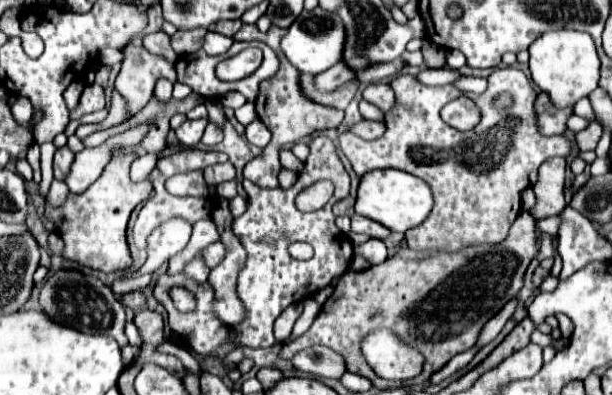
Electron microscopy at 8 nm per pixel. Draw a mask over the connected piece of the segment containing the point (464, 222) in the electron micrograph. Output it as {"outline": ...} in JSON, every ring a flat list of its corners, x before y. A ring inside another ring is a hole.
{"outline":[[511,66,497,68,489,76,489,88,483,94,471,94,471,92,467,94,481,112,481,122,469,132,459,132,459,130,451,128,439,116,441,108,447,102,455,100,457,94,461,94,453,84,423,86,415,80,415,76,397,76,397,78,393,78,393,90,395,90,399,106,395,106,393,110,389,110,385,114,385,124,387,124,385,134,377,140,365,142,365,140,345,132,339,136,339,146,341,146,343,154,347,156,347,160,351,162,357,176,363,176,365,172,377,170,377,168,397,168,397,170,405,170,413,176,419,176,421,180,425,180,431,186,435,204,433,204,429,218,421,226,411,228,405,234,407,246,413,250,427,250,427,248,459,250,463,246,479,244,479,242,491,242,491,244,503,242,509,234,511,224,515,222,515,218,521,212,521,194,519,192,525,188,531,188,537,182,539,166,553,156,567,158,573,152,573,142,565,134,543,136,539,132,535,106,533,106,537,92,535,92,533,84,529,82,529,78,519,68,511,68],[501,94,511,96,511,106,507,106,507,108,495,106,495,100]]}

